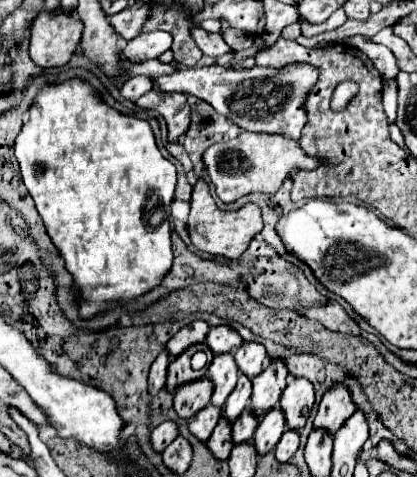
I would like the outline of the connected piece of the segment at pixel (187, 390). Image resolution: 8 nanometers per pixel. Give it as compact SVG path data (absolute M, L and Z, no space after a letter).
M207 377L197 383L189 383L189 387L181 387L181 391L177 391L175 395L177 415L185 421L193 419L209 403L211 393L213 393L213 385L207 381Z

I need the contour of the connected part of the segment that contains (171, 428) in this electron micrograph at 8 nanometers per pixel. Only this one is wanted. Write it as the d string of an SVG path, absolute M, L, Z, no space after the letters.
M165 421L151 431L151 447L157 453L163 453L165 447L177 437L177 427L173 421Z

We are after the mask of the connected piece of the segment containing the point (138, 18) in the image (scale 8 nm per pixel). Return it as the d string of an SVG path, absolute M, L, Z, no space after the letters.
M133 3L121 13L109 17L109 23L123 39L129 41L141 33L141 23L145 23L145 15L149 15L149 7L145 7L145 3Z

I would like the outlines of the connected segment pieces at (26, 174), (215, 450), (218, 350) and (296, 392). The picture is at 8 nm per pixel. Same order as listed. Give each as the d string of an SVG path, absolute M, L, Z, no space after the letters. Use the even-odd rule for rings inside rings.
M81 79L43 87L27 113L29 121L17 135L15 157L45 231L73 277L71 289L77 291L79 317L89 321L103 313L109 303L135 301L155 289L173 265L169 205L177 179L175 165L157 149L149 123L107 107ZM151 199L155 199L153 205L149 205ZM155 209L161 209L161 213L151 217Z
M221 419L221 423L215 427L213 435L209 437L207 445L209 445L209 451L213 453L215 459L229 459L229 453L231 453L231 443L229 443L229 431L231 427L225 423L225 419Z
M225 325L219 327L211 327L209 335L207 335L207 347L215 353L215 355L223 355L223 353L233 353L237 351L237 347L241 347L241 337L235 329L229 329Z
M289 379L279 401L279 407L285 415L285 423L289 429L299 431L301 427L305 427L313 401L315 401L313 385L307 379Z

